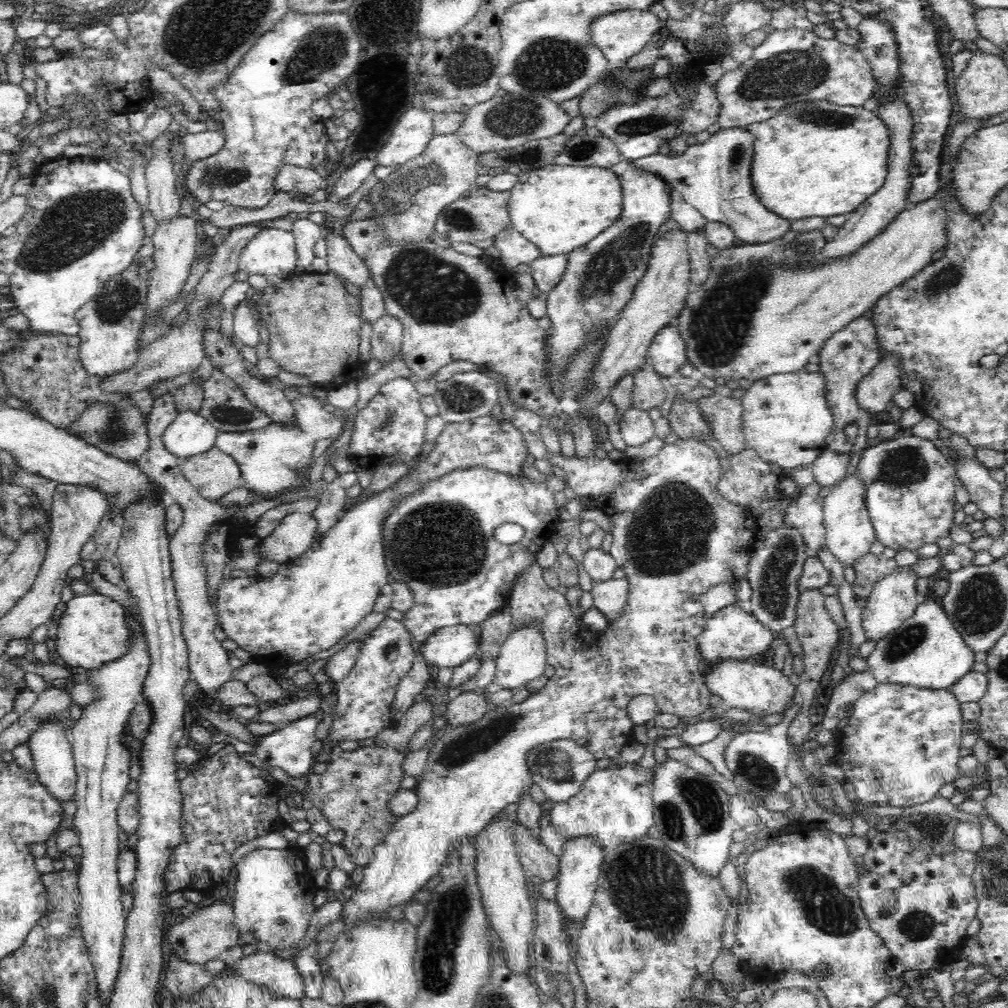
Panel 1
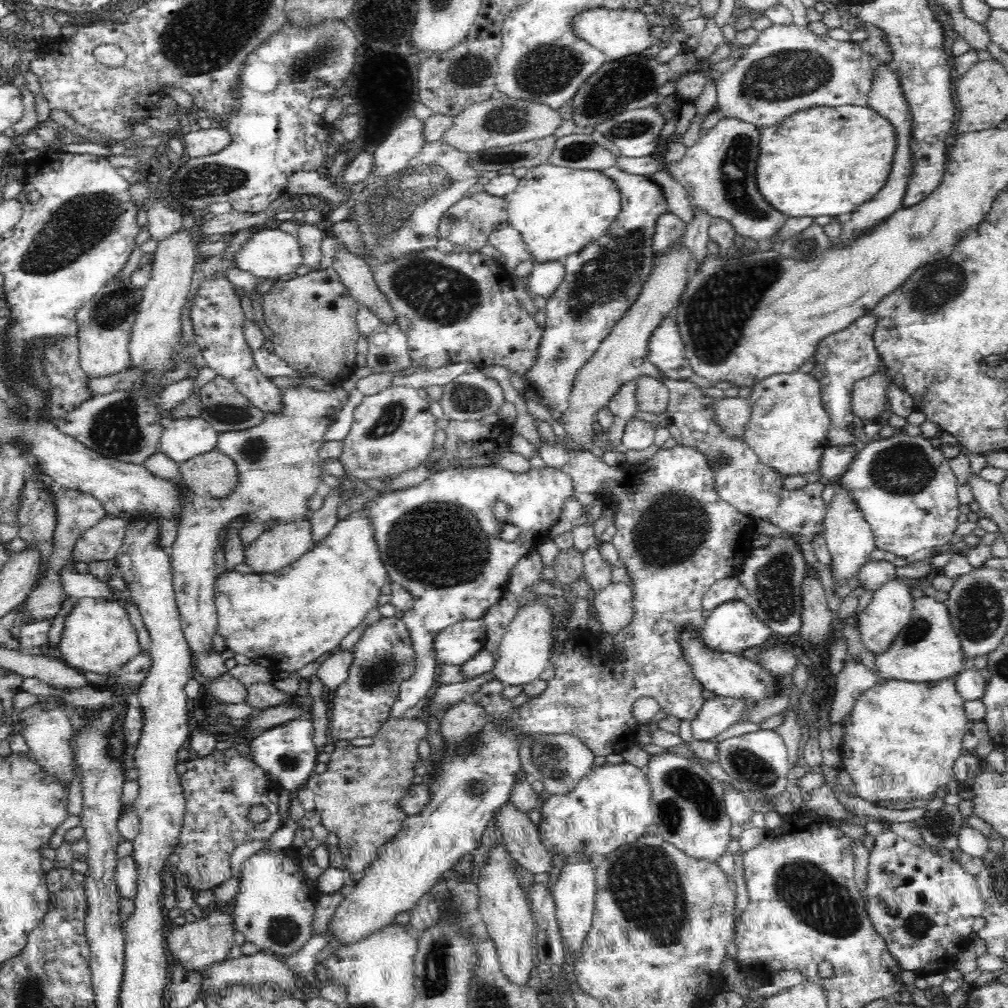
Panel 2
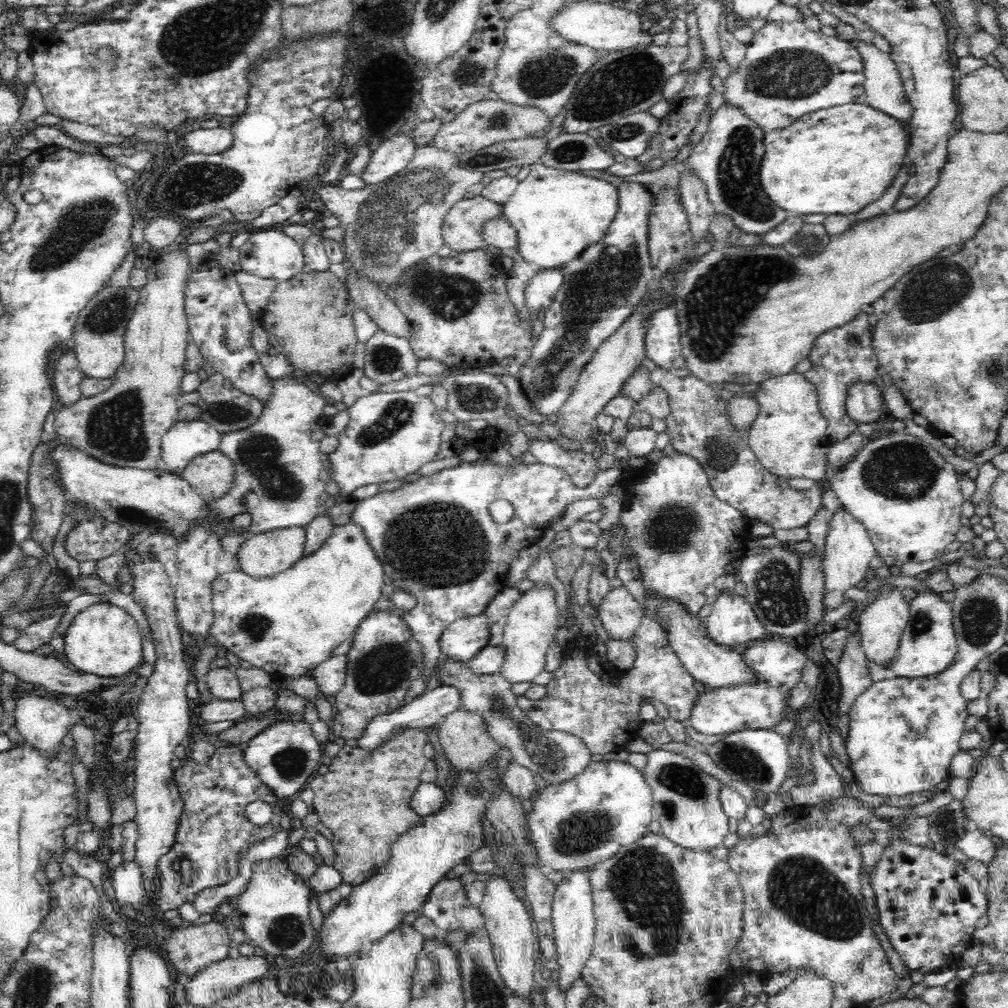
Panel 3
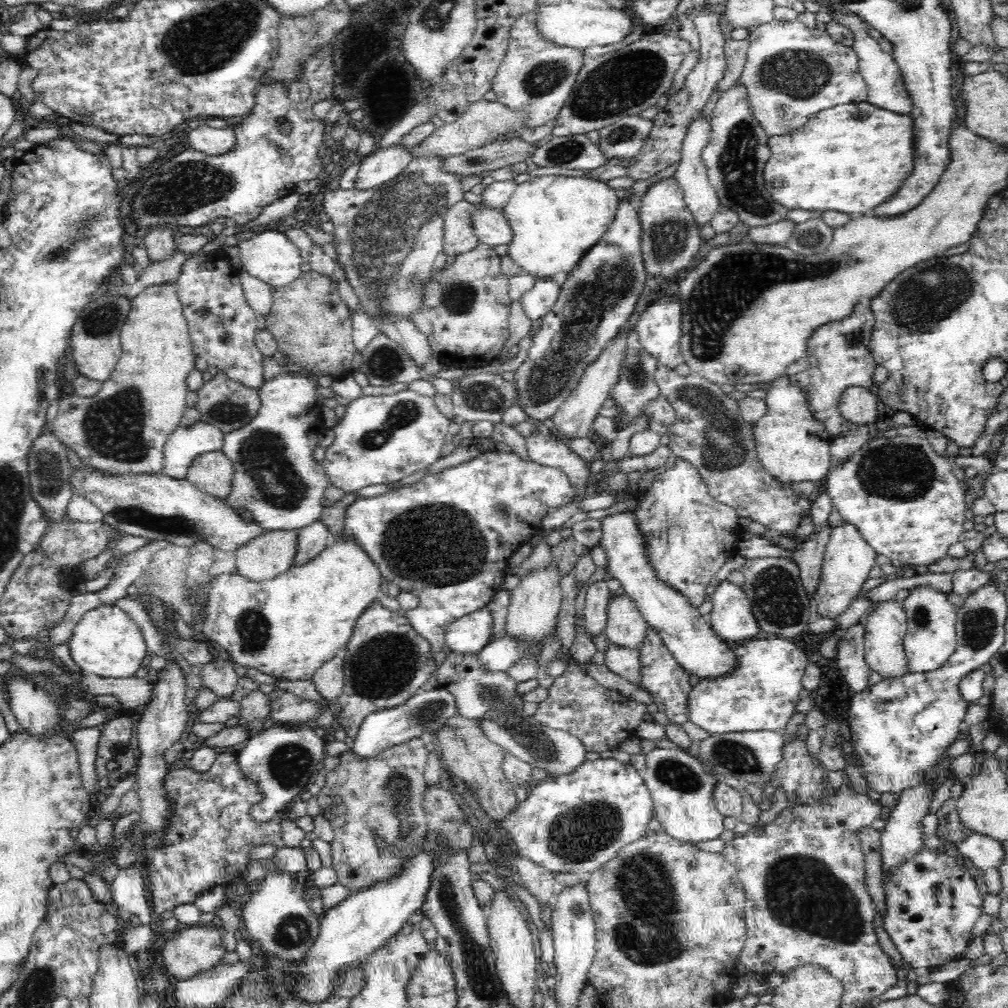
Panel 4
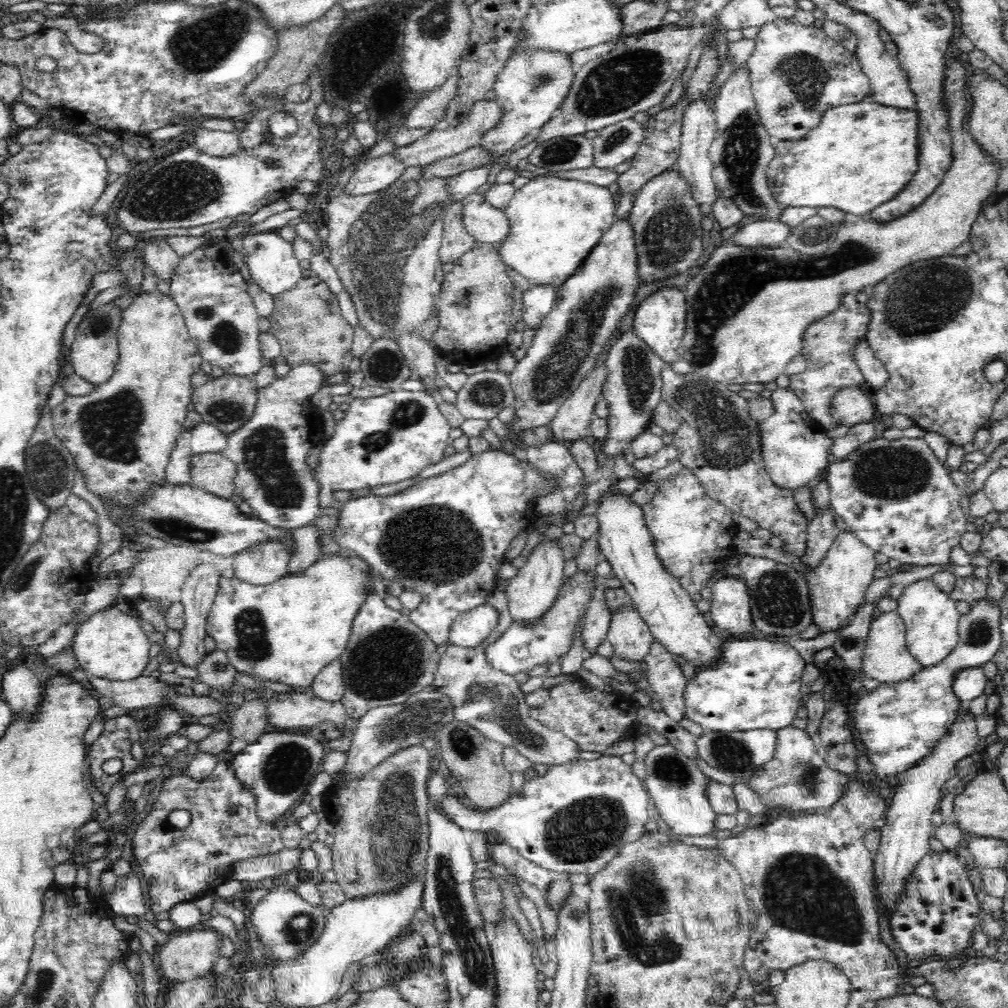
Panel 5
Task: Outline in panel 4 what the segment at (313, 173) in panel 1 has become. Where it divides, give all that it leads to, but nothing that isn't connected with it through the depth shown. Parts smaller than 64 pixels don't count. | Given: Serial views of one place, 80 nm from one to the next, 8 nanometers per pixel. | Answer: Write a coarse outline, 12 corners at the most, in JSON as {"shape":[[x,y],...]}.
{"shape":[[415,156],[322,194],[368,316],[409,317],[466,175]]}

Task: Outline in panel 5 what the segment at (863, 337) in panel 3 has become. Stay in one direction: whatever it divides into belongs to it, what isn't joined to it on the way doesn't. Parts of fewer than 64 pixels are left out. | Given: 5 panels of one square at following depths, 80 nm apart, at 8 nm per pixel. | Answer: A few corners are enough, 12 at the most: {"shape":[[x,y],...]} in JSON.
{"shape":[[848,295],[803,336],[807,369],[790,388],[822,428],[841,424],[832,398],[866,386],[855,346],[872,311]]}

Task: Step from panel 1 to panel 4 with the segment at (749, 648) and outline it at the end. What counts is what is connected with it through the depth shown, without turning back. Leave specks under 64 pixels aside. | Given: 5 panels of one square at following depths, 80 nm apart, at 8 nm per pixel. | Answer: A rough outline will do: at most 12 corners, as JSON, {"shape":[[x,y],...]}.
{"shape":[[742,587],[711,591],[707,617],[731,646],[763,636]]}

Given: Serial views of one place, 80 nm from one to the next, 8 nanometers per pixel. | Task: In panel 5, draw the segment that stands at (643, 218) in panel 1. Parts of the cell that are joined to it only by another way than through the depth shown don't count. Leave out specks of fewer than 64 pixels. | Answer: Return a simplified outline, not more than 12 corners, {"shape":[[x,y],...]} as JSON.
{"shape":[[631,218],[559,284],[509,379],[514,434],[545,426],[641,287]]}

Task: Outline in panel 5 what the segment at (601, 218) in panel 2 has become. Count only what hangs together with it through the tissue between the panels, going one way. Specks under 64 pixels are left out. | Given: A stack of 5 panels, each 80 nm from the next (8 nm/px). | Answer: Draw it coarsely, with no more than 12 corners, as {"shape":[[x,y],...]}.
{"shape":[[531,178],[500,257],[560,284],[616,220],[617,192]]}

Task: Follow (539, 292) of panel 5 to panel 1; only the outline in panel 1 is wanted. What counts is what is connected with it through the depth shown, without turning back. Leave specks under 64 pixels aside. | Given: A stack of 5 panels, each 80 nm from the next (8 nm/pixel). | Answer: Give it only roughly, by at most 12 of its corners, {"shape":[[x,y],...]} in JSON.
{"shape":[[568,254],[542,255],[531,263],[536,288],[550,293],[568,266]]}

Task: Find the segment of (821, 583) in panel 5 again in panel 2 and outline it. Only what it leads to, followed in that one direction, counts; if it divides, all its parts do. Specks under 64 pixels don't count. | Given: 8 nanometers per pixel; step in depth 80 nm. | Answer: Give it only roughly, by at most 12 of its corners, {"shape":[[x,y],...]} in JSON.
{"shape":[[837,486],[823,538],[834,586],[847,584],[876,548],[853,488]]}

